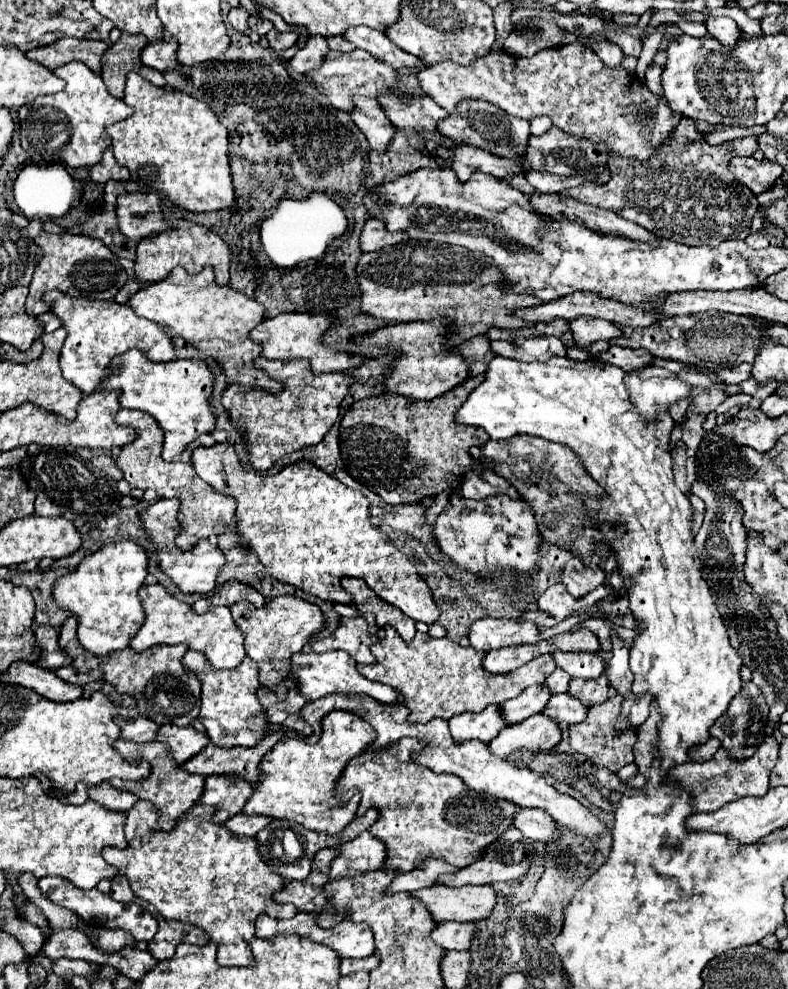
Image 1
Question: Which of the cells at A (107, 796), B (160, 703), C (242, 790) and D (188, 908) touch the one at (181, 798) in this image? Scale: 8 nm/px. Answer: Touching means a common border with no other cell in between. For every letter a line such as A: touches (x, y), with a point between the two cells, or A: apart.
A: touches (124, 789)
B: apart
C: touches (203, 789)
D: touches (180, 819)

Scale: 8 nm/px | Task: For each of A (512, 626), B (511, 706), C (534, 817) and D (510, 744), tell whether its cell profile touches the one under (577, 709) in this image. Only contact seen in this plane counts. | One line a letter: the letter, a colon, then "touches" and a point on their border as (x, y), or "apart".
A: apart
B: touches (547, 702)
C: apart
D: touches (551, 716)

